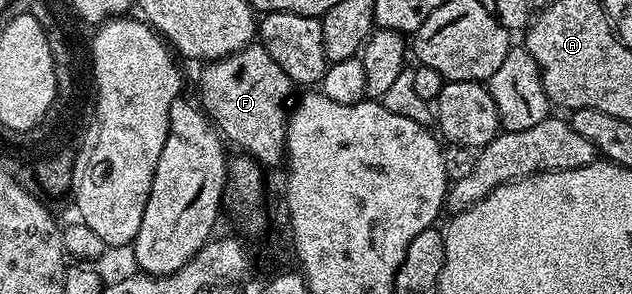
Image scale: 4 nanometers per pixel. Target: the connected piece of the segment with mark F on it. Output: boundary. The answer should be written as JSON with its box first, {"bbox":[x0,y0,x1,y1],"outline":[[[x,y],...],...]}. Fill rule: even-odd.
{"bbox":[200,44,292,168],"outline":[[[261,44],[245,46],[227,58],[215,58],[201,68],[200,102],[223,139],[227,143],[235,142],[243,155],[253,158],[263,168],[281,167],[286,152],[286,120],[292,91],[290,77],[284,68],[268,56]]]}

